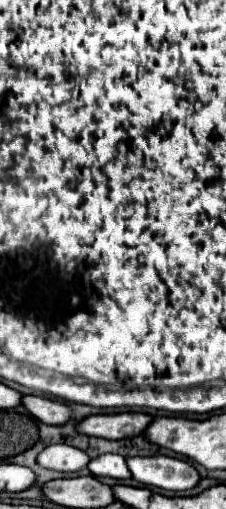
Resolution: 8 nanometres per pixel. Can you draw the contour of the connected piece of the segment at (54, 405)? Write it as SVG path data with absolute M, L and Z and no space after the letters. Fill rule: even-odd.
M24 396L22 404L36 420L40 420L44 424L64 424L72 416L72 410L68 404L50 400L44 396Z

